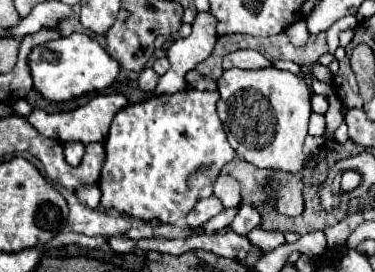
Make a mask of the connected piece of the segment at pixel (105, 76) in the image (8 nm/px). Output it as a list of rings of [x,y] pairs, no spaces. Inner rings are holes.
[[[73,32],[71,36],[61,36],[59,40],[35,46],[29,54],[29,66],[33,74],[33,86],[43,98],[53,102],[63,102],[77,98],[87,92],[109,88],[121,70],[121,64],[109,56],[109,52],[91,36]]]

